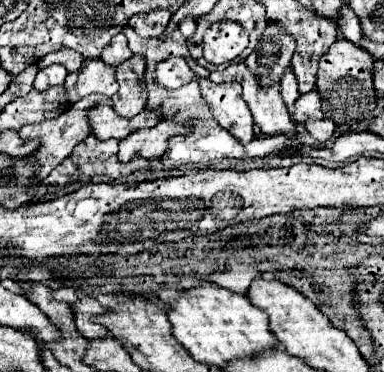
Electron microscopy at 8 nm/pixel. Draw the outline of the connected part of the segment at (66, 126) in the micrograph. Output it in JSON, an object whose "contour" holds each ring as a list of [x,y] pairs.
{"contour":[[[89,95],[89,97],[81,99],[81,101],[77,101],[75,105],[71,105],[69,111],[65,111],[63,115],[59,115],[55,119],[49,119],[49,121],[25,125],[21,129],[21,137],[25,137],[25,139],[39,139],[41,141],[41,147],[35,153],[35,161],[40,165],[39,173],[36,174],[37,178],[46,178],[59,163],[63,163],[71,155],[71,151],[73,151],[73,147],[77,143],[81,143],[85,137],[89,137],[93,133],[93,127],[89,123],[89,109],[97,107],[99,103],[109,103],[109,101],[111,99],[105,97],[105,95]]]}

